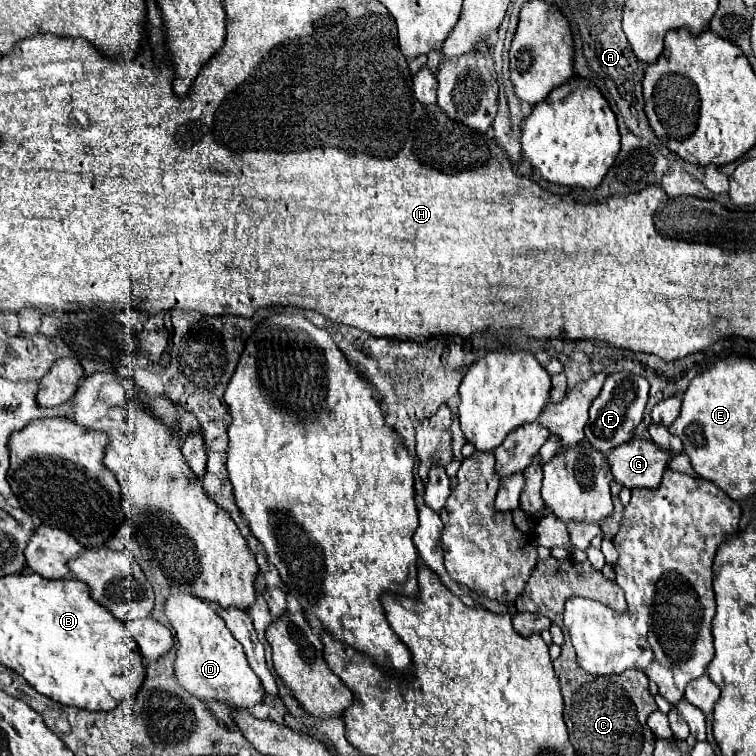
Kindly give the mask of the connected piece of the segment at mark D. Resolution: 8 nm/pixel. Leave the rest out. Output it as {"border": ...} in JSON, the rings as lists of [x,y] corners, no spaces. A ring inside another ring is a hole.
{"border":[[[173,594],[167,598],[165,614],[179,640],[175,676],[183,688],[201,700],[217,698],[233,708],[251,708],[261,704],[265,690],[261,680],[247,664],[243,646],[235,640],[223,618],[211,610],[211,606],[191,594]]]}

